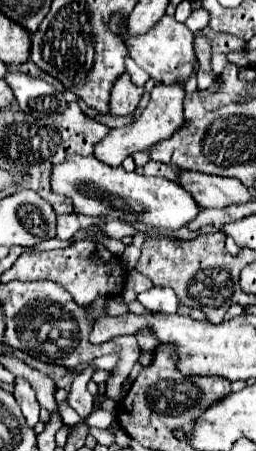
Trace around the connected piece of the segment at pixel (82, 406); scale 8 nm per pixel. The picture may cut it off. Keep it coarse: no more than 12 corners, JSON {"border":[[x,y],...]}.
{"border":[[93,367],[77,373],[67,403],[81,419],[93,411],[93,395],[87,391]]}

